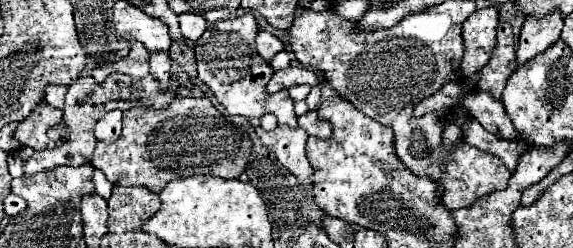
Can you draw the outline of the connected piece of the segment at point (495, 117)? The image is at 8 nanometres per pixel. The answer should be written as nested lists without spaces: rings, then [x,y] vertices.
[[[472,92],[472,94],[466,94],[464,106],[468,108],[470,114],[474,114],[474,118],[488,132],[496,134],[502,140],[514,140],[516,138],[516,130],[514,130],[510,118],[506,116],[506,110],[504,110],[500,100],[494,100],[492,96],[482,94],[482,92]]]

